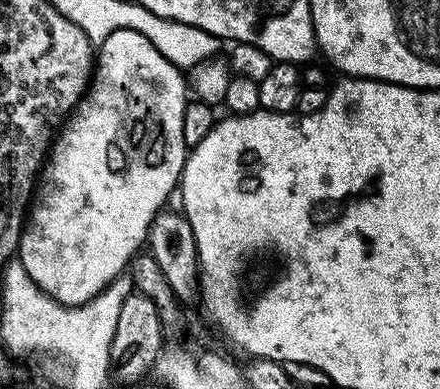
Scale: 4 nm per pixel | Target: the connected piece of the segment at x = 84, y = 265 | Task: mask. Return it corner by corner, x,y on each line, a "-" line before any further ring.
120,29
107,35
105,41
100,42
95,53
95,72
90,80
88,89
73,108
67,120
62,124
55,140
45,158
45,164
39,174
35,186
31,208
27,213
27,220
21,231
21,244
17,246
16,256
21,265
31,275
31,279
48,297
64,305
82,305
90,301
96,293
102,293
111,282
122,276
128,270
130,261
142,252
146,244
149,228
158,213
166,208
169,196
174,196
178,188
181,175
185,171
187,146
183,139
183,111
187,100
187,81
182,70
175,68
171,62
151,44
139,31

